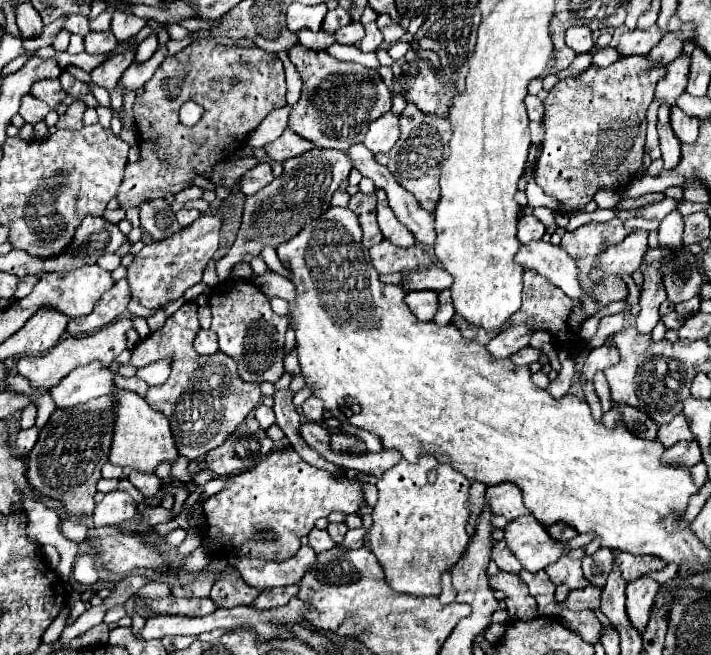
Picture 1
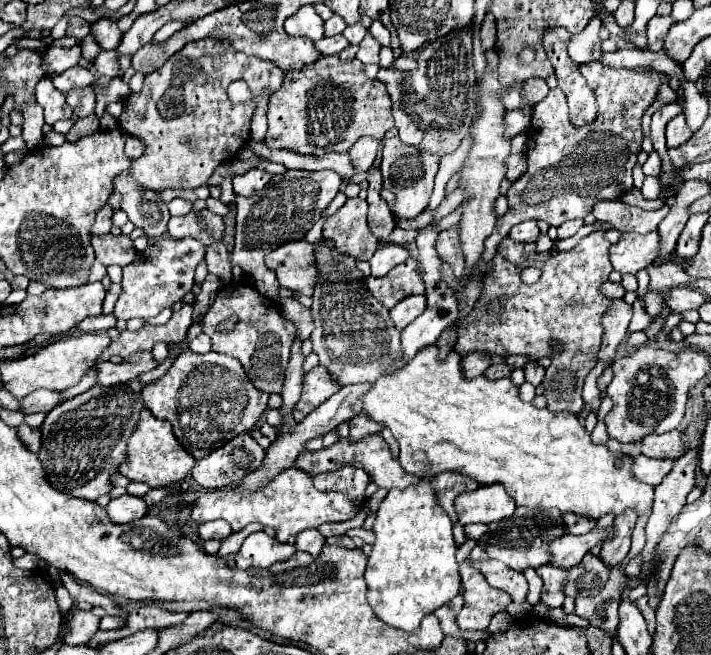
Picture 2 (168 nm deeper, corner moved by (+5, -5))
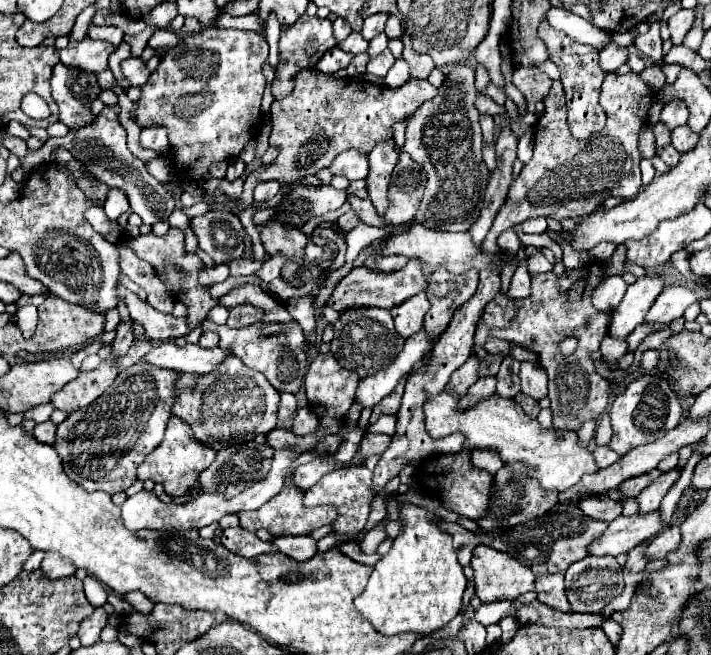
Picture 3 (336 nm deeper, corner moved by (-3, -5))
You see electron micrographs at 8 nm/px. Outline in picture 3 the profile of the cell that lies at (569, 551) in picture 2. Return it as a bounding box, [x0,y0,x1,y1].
[588,512,662,556]

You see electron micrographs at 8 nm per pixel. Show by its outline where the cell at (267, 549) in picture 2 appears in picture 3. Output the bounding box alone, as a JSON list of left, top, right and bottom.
[220,526,278,558]

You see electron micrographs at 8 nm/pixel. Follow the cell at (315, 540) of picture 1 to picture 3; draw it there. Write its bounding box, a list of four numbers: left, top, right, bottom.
[272,536,318,562]

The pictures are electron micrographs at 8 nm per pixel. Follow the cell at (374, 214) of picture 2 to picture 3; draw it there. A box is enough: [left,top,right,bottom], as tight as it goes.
[366,140,398,216]

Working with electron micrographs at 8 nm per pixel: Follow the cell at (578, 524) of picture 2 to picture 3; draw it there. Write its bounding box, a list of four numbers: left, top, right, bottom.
[578,496,622,522]

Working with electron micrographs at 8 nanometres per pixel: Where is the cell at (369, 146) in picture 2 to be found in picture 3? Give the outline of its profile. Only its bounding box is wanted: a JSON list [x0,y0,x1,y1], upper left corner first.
[330,150,368,180]

